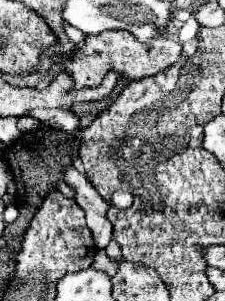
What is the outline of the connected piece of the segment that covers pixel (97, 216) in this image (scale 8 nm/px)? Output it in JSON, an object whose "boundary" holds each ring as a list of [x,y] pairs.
{"boundary":[[[73,166],[65,170],[65,182],[69,182],[69,186],[75,188],[75,194],[77,194],[75,202],[87,214],[87,226],[93,232],[97,248],[105,248],[111,240],[111,230],[113,230],[107,218],[107,210],[111,202],[105,202],[101,194],[91,186],[91,182],[83,174],[79,174]]]}

